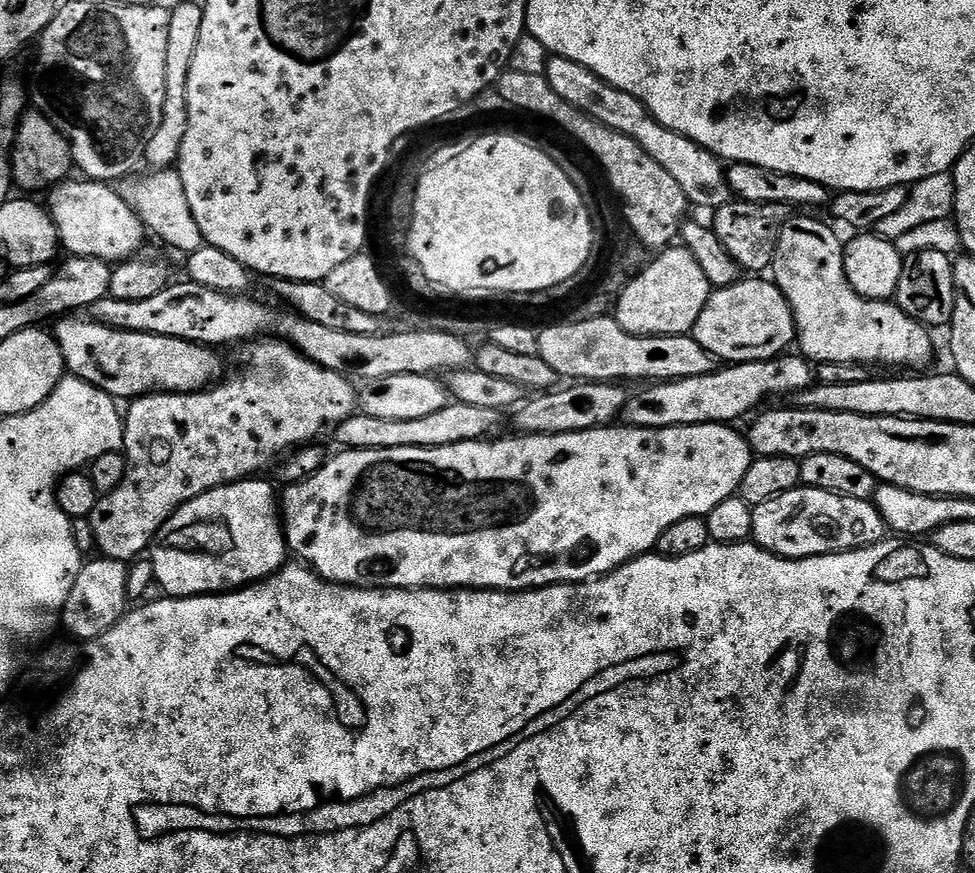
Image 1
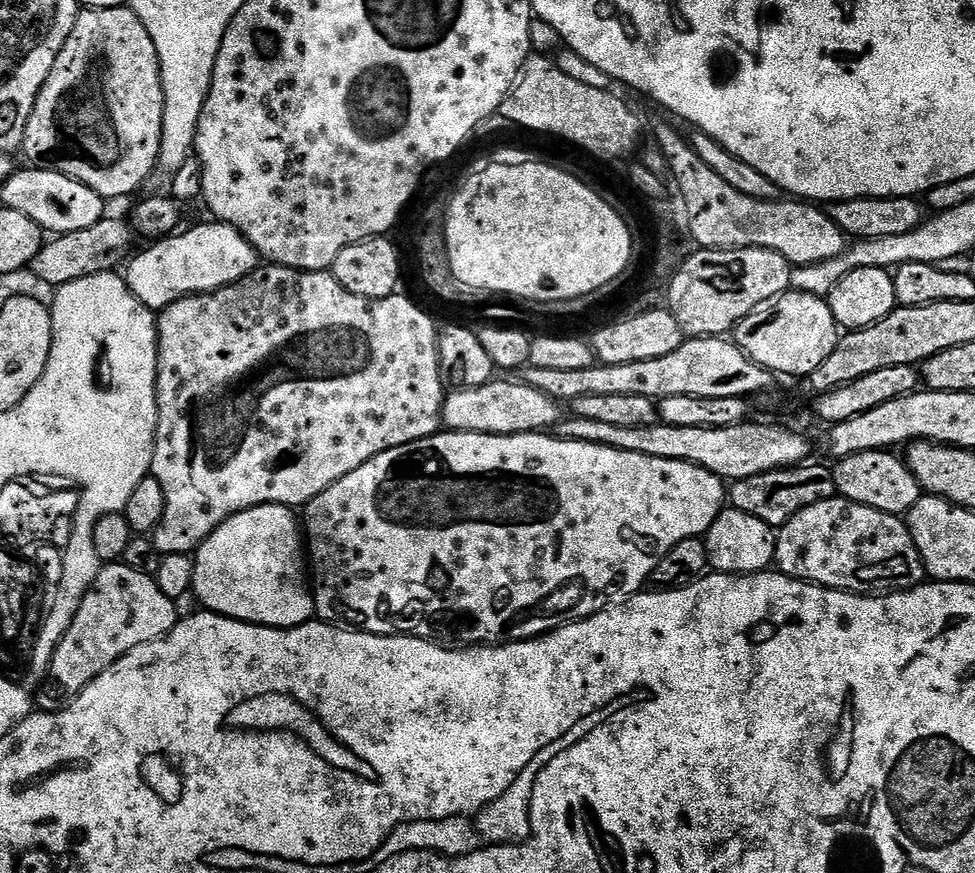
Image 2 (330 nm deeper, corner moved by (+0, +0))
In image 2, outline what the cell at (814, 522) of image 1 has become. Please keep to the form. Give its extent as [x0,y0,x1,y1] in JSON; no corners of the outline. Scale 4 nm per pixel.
[774,498,926,594]

